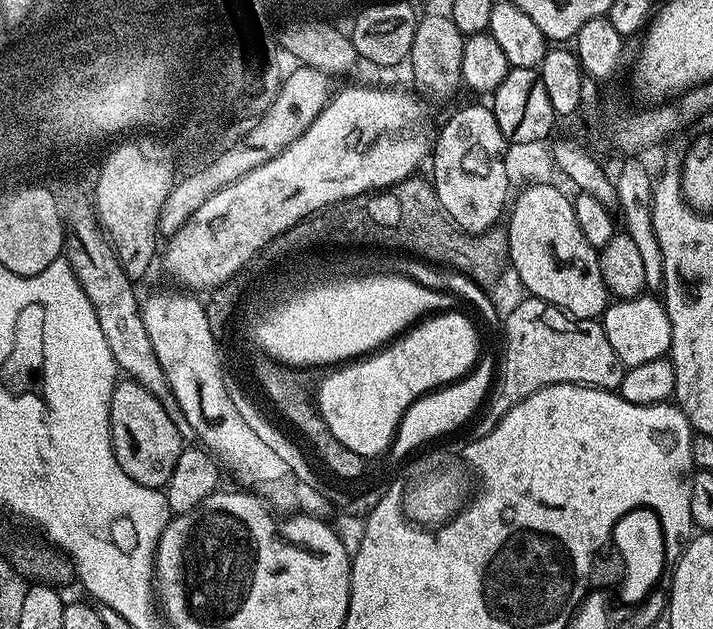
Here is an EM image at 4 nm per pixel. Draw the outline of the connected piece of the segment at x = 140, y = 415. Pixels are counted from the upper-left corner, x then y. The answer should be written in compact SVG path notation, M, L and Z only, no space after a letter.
M127 378L117 383L112 395L110 434L118 466L122 466L134 482L147 488L163 489L167 485L170 474L174 474L174 462L178 462L178 454L186 447L186 441L170 422L170 414L166 414L162 402L158 402L150 390Z

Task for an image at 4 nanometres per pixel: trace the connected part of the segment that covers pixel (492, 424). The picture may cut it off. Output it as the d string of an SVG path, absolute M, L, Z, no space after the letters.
M525 298L509 317L502 320L504 326L504 377L499 377L482 415L479 417L479 435L490 434L498 426L498 422L518 402L536 395L537 390L547 384L582 384L589 388L605 390L619 389L626 371L626 365L614 354L614 346L610 346L610 338L606 338L606 330L599 319L573 320L567 312L552 307L544 300Z

